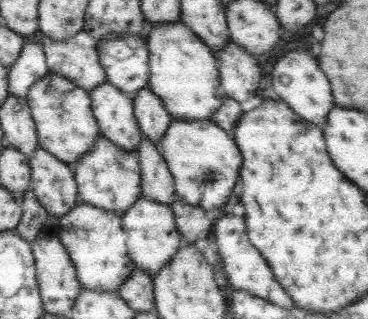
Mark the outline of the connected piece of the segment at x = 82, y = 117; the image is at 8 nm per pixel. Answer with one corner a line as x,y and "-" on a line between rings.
47,72
26,92
26,104
36,130
37,144
68,166
79,160
98,137
98,126
90,109
90,99
82,88
64,76

